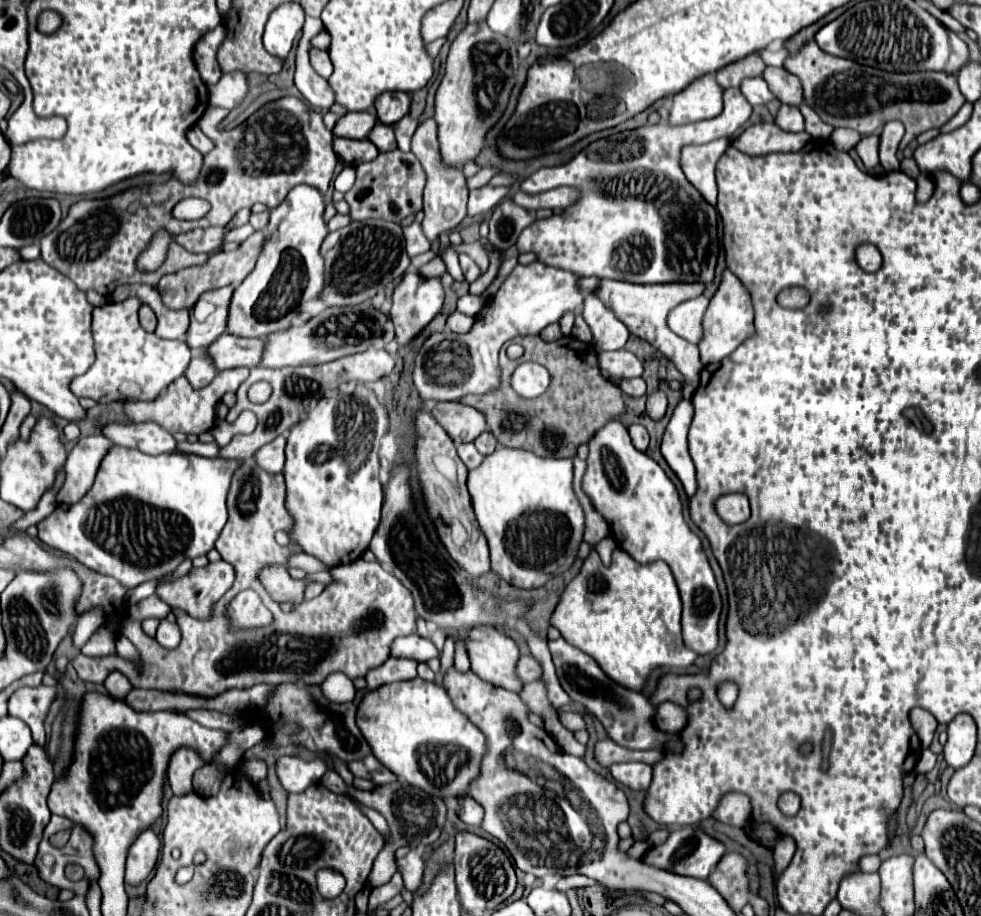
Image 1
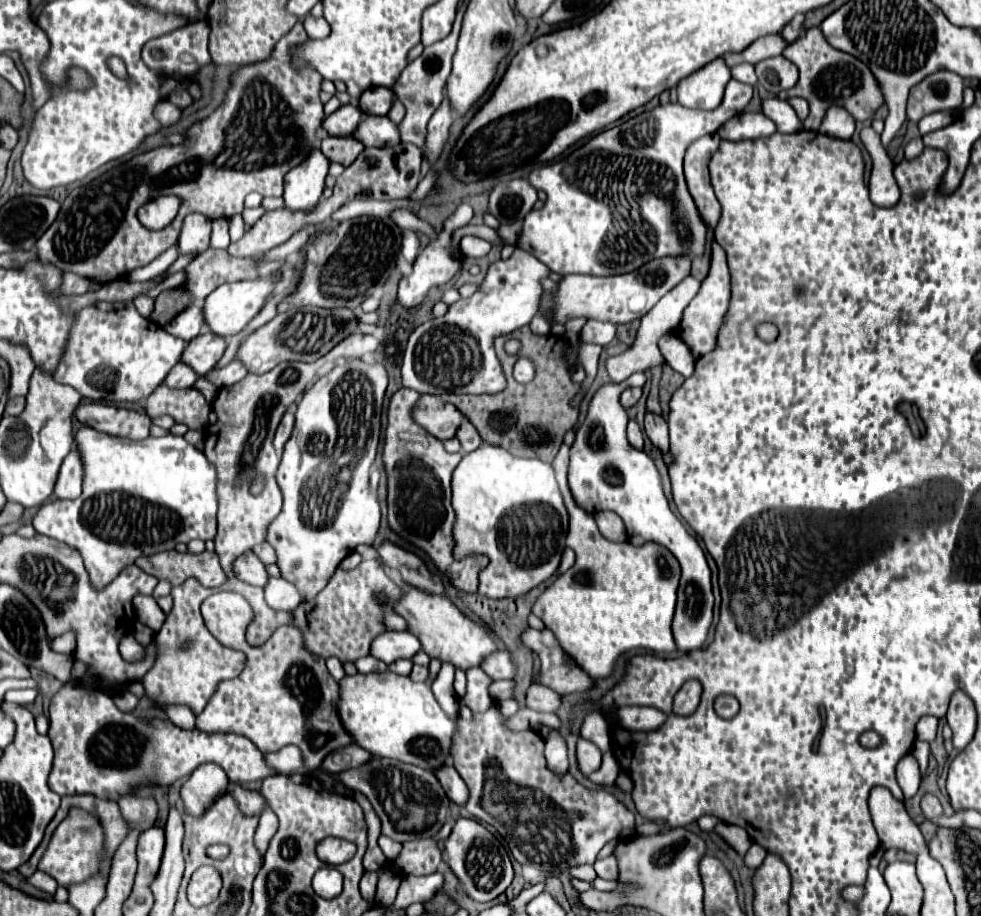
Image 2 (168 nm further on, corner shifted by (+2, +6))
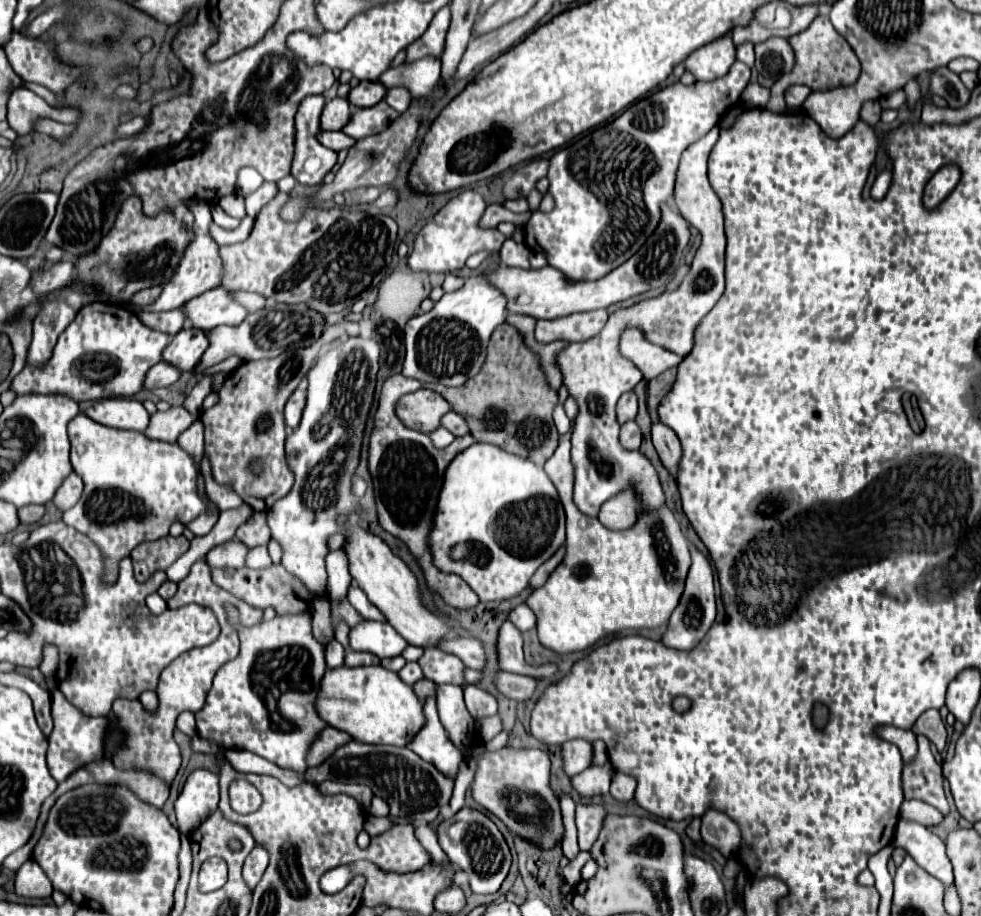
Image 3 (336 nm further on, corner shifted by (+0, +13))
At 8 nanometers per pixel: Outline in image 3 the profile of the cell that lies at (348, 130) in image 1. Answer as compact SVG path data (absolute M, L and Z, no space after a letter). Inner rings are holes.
M334 98L324 106L320 126L322 130L342 130L348 124L350 116L352 116L350 102L344 98Z

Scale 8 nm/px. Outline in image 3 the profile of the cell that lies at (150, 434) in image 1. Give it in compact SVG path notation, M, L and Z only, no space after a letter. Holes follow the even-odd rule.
M104 398L94 402L86 412L98 424L122 430L144 432L148 428L148 412L138 400L130 398Z

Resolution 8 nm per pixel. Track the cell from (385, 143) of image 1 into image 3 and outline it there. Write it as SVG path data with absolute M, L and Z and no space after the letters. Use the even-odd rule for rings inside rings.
M382 102L382 104L364 108L364 110L358 110L356 114L352 114L350 122L342 128L342 132L352 136L354 140L360 140L360 138L384 132L384 128L388 128L396 118L398 118L398 112L394 112L394 108L390 108L386 102Z

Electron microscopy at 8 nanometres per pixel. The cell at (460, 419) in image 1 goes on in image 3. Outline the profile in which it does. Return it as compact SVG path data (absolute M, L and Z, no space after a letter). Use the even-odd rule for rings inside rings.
M420 388L398 400L396 414L412 430L432 434L442 424L444 412L450 412L450 404L434 390Z

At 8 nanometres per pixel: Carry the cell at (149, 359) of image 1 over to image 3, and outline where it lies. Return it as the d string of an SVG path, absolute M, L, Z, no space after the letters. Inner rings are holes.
M92 302L84 306L72 324L60 334L58 344L54 346L54 354L48 360L44 370L24 366L24 370L12 380L12 390L16 394L28 392L42 392L42 394L66 394L78 402L84 400L102 400L102 398L116 398L116 396L134 396L144 388L146 372L162 360L164 348L170 344L172 336L152 330L140 322L140 318L126 306L116 302Z

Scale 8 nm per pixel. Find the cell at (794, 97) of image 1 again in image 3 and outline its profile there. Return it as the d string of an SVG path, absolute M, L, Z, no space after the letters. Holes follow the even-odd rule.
M770 38L756 46L756 70L764 78L780 78L782 74L792 72L796 64L794 50L784 38Z

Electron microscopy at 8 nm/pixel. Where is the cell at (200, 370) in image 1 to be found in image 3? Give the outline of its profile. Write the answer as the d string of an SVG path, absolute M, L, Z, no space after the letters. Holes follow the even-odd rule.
M160 362L154 368L150 368L150 372L146 374L146 382L144 388L152 390L152 388L164 388L164 386L172 386L178 378L180 378L180 370L174 368L168 362Z

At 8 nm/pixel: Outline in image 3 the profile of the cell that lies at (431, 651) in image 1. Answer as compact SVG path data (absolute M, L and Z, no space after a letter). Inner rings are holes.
M370 622L358 624L350 630L352 650L370 652L378 658L394 658L404 652L408 642L388 624L388 622Z

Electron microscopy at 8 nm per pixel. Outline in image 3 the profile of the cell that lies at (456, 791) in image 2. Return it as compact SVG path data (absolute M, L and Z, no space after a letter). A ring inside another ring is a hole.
M428 696L424 704L424 714L426 714L426 726L422 732L414 736L410 742L412 752L416 752L422 760L434 764L444 776L456 778L458 768L462 762L462 752L452 744L452 740L446 736L446 730L442 728L436 712L436 696Z

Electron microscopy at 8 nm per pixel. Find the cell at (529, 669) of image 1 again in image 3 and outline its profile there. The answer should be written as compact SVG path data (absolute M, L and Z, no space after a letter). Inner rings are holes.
M458 636L458 638L444 640L438 648L444 652L450 652L450 654L456 654L472 670L484 670L486 662L488 662L484 644L480 640L474 640L472 636Z

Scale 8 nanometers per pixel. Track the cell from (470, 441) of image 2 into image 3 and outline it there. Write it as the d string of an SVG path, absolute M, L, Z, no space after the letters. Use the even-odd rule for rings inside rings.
M448 412L444 418L442 418L442 426L448 428L454 436L466 436L470 434L470 428L468 428L468 420L458 414L458 412Z

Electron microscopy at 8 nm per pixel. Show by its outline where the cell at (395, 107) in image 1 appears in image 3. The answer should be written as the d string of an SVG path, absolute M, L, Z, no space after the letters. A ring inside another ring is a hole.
M360 82L356 88L350 90L350 104L358 106L358 108L370 108L376 106L378 102L382 102L386 96L386 88L380 82Z

